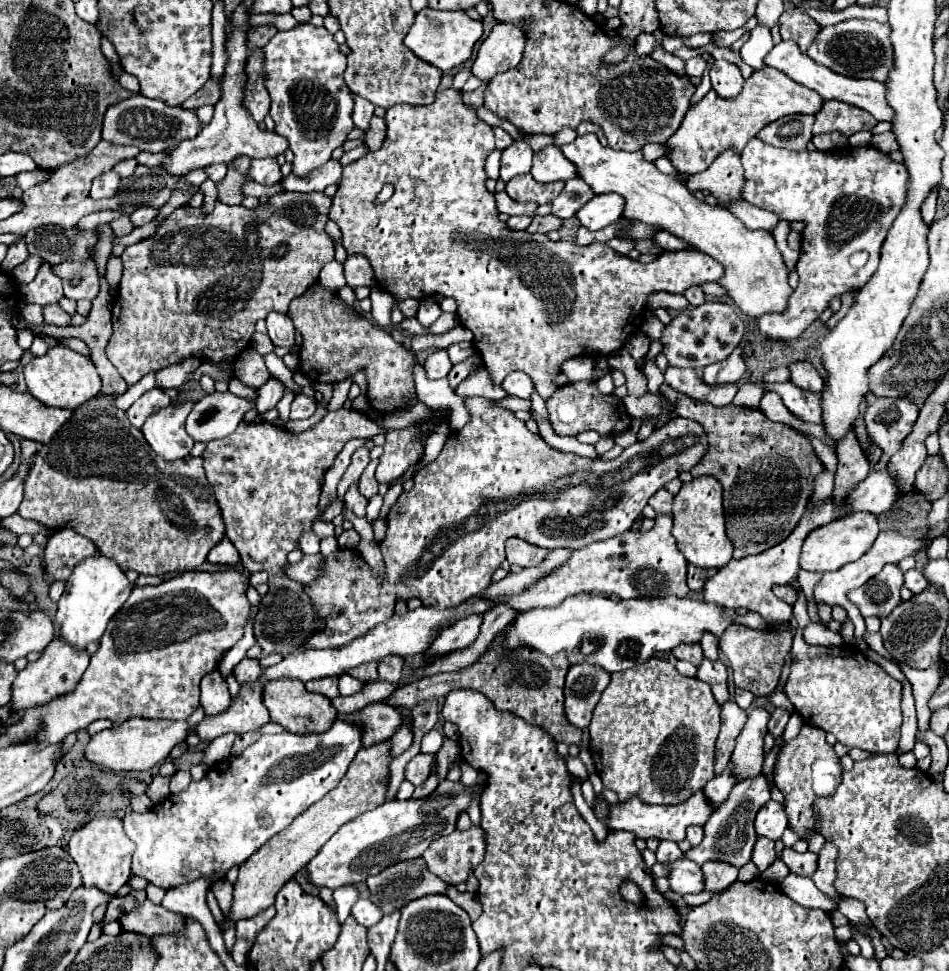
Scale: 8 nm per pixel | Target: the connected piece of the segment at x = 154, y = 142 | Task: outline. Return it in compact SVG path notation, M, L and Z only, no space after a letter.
M136 94L108 108L102 126L102 140L112 144L132 144L148 152L162 152L168 148L176 148L176 144L186 138L194 138L200 132L200 128L202 124L194 110L182 110L180 106L172 108L160 100Z

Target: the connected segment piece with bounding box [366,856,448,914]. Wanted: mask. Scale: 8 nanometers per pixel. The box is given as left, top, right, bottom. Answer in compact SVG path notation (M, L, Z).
M422 856L416 858L416 860L398 862L398 864L386 868L384 872L380 872L376 876L370 876L366 880L366 884L370 888L370 900L384 914L392 914L394 910L404 908L404 904L408 904L408 902L412 902L412 900L416 900L420 896L426 896L426 894L446 894L446 890L448 890L448 884L428 870L428 866L424 864L424 858Z

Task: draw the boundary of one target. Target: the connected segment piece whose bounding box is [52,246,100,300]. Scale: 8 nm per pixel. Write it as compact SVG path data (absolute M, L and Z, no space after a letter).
M96 248L88 250L88 260L84 262L64 262L52 266L52 272L62 280L64 296L70 300L94 300L100 292L100 274L94 262Z

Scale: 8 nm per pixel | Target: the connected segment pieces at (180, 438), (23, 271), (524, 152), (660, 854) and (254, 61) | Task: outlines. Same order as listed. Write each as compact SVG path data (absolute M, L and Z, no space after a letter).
M194 400L172 402L168 408L154 412L142 426L142 434L156 454L166 460L188 456L194 440L186 434L184 422L194 408Z
M30 255L26 261L12 270L12 274L22 284L28 284L34 280L43 260L34 255Z
M516 140L502 152L502 168L500 178L508 182L518 174L526 174L532 168L532 148L524 140Z
M662 840L660 846L658 846L658 850L656 850L656 858L658 858L658 862L672 862L672 860L682 858L682 850L678 848L676 842Z
M260 48L254 50L254 54L250 56L246 64L246 76L248 76L248 84L246 84L246 96L242 100L242 106L250 112L254 122L260 124L270 110L270 96L268 96L268 90L264 86L264 76L262 76L262 50Z

